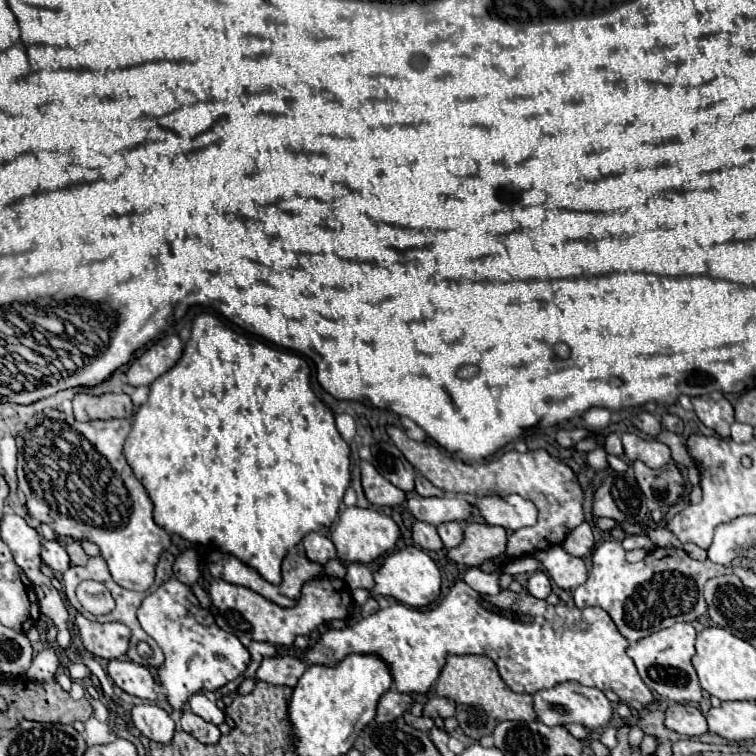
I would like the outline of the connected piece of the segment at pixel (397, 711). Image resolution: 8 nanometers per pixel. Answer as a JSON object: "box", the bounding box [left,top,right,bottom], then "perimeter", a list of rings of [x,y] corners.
{"box":[376,691,414,723],"perimeter":[[[388,691],[378,701],[376,721],[378,723],[390,723],[390,721],[402,717],[406,711],[410,711],[412,703],[414,703],[414,699],[410,695],[404,695],[404,693],[398,693],[398,691]]]}

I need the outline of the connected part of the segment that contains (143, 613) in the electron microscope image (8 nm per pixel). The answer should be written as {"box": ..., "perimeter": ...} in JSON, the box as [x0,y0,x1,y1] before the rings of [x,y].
{"box":[138,579,250,713],"perimeter":[[[168,579],[144,599],[138,609],[138,621],[164,653],[164,663],[156,667],[156,673],[168,703],[178,713],[182,713],[190,695],[224,687],[228,681],[238,679],[250,663],[250,653],[240,639],[222,631],[212,613],[200,607],[190,587],[178,579]]]}

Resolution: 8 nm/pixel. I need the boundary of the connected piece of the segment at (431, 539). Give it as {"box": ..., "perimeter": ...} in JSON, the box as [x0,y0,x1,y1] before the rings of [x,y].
{"box":[412,521,444,551],"perimeter":[[[416,521],[412,525],[412,539],[426,551],[440,551],[444,549],[438,533],[436,533],[436,527],[430,525],[430,523],[424,523],[424,521]]]}

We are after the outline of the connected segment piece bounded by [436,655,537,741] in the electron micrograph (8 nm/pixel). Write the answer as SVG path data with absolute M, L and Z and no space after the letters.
M450 655L436 681L436 693L448 697L456 703L456 719L466 737L474 741L492 735L494 727L502 721L522 721L528 723L537 718L532 707L532 695L514 693L498 675L496 663L484 655Z

